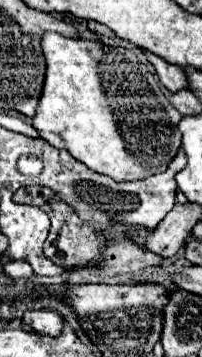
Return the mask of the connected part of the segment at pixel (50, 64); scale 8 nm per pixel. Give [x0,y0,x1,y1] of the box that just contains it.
[31,32,181,180]

